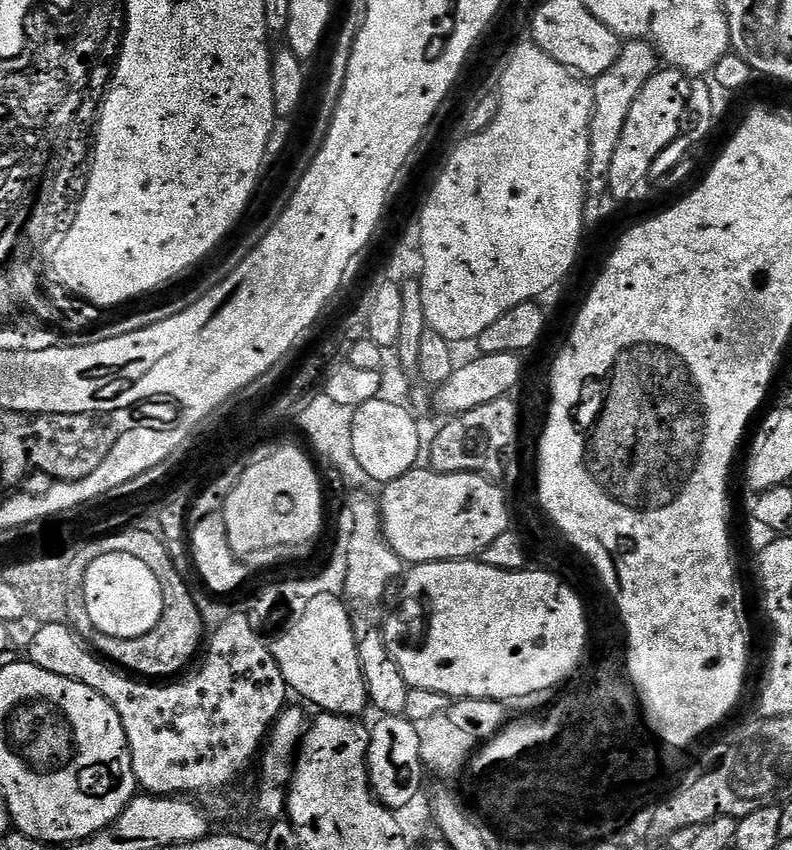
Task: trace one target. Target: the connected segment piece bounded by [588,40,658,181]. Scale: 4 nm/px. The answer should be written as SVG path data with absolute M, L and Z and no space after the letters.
M630 40L621 47L616 61L606 70L606 74L591 81L592 113L588 174L593 181L603 181L607 177L610 162L614 162L614 154L618 151L618 141L622 139L622 129L626 127L626 118L630 118L630 106L634 106L634 98L642 94L642 86L646 86L646 82L651 76L656 75L657 71L656 47L647 40Z

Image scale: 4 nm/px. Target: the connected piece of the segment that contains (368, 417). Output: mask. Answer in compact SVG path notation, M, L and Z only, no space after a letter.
M382 396L364 402L351 411L351 450L359 462L365 477L385 484L411 472L421 459L424 441L420 438L420 428L403 404L386 402Z

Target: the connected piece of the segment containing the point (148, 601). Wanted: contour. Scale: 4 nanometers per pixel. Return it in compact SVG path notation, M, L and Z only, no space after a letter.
M128 553L93 555L83 569L84 601L93 629L124 640L137 639L154 629L163 615L163 592L145 562Z

